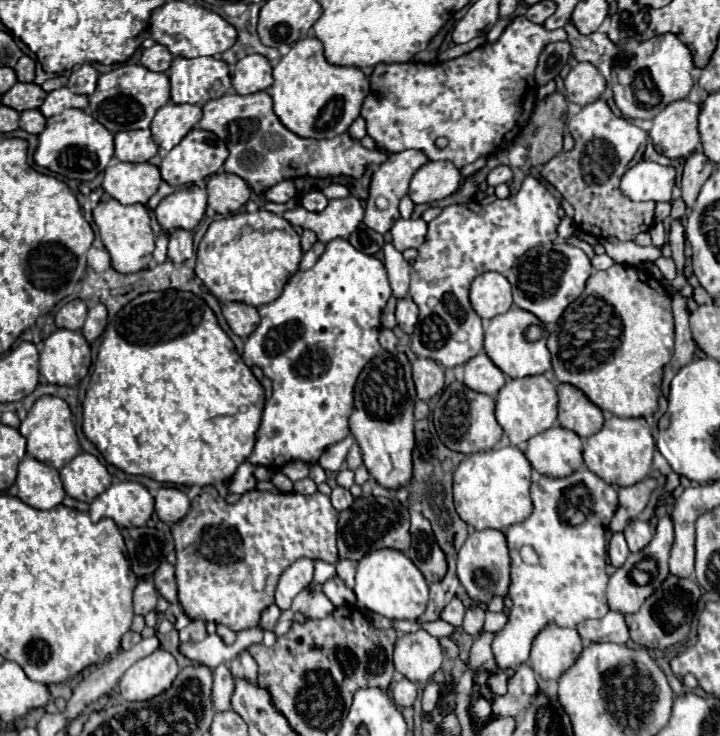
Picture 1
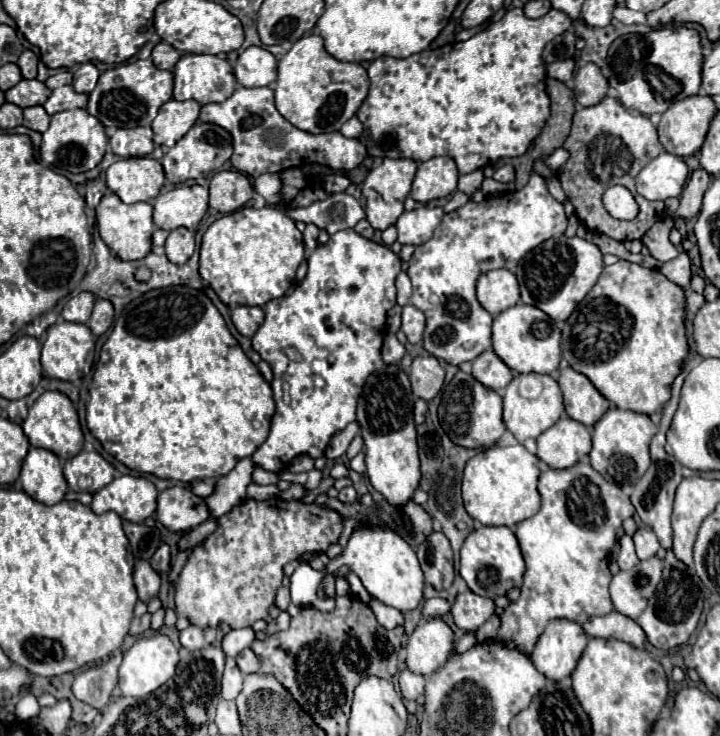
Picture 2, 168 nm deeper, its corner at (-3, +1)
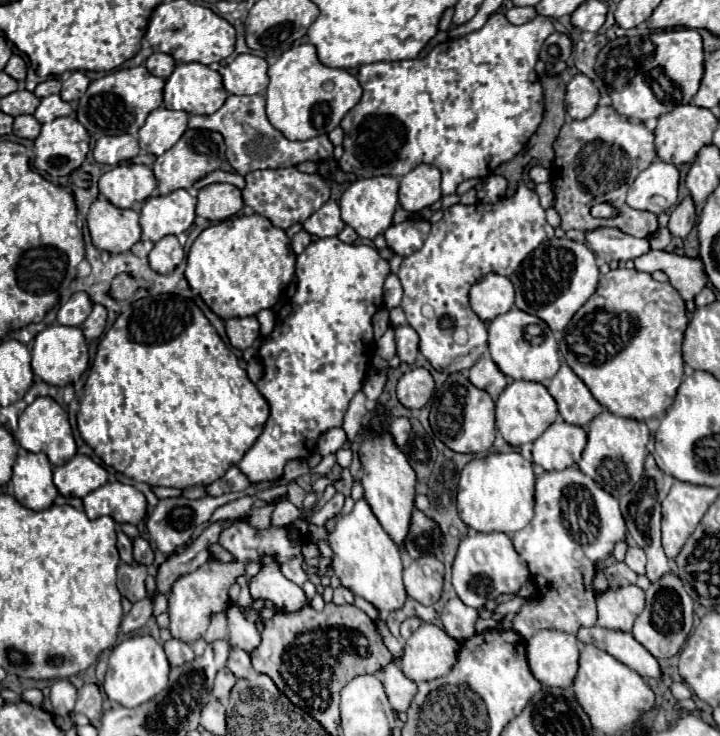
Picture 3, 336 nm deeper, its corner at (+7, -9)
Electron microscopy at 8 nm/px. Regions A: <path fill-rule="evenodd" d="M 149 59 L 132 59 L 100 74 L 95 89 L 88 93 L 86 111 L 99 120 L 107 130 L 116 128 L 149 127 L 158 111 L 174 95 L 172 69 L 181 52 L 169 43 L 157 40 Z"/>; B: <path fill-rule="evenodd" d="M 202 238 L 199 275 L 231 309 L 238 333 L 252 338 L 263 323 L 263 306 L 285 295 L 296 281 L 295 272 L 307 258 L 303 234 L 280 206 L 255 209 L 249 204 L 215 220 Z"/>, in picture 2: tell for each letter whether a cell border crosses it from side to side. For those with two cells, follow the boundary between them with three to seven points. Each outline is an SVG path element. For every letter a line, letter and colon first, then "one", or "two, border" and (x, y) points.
A: two, border (150, 57), (150, 60), (158, 68), (171, 71)
B: two, border (261, 308), (255, 305), (240, 304), (231, 310)

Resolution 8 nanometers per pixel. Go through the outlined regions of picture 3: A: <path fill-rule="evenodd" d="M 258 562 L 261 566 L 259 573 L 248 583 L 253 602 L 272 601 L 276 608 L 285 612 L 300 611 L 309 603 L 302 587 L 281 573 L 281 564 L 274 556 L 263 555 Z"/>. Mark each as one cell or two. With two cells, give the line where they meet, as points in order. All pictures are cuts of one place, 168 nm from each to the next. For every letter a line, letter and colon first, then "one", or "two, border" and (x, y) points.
A: one

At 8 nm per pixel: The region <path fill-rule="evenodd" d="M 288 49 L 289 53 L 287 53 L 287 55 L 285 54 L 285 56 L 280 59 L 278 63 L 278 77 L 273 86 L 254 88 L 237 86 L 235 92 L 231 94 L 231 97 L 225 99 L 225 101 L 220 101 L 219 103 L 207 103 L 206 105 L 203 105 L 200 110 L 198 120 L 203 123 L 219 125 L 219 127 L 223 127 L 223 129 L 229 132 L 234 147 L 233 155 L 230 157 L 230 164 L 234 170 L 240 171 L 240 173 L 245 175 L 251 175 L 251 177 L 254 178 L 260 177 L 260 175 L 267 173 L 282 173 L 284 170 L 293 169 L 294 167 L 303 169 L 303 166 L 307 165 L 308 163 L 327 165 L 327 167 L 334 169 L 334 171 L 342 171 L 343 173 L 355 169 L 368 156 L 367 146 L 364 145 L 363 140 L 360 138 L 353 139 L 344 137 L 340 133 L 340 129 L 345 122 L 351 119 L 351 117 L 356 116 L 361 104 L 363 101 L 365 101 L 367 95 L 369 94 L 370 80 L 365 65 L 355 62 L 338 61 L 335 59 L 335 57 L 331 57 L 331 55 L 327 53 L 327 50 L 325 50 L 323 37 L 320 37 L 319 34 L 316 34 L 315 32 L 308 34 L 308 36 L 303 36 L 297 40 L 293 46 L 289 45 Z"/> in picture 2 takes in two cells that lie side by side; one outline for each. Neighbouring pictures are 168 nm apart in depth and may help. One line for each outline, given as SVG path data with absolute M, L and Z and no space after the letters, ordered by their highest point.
M315 32L303 36L293 46L288 47L289 53L278 63L278 77L273 84L274 101L282 117L291 125L312 134L333 133L340 131L341 126L356 116L361 104L367 98L370 80L365 65L355 62L338 61L331 57L324 47L324 39Z
M237 86L231 97L219 103L207 103L198 120L223 127L231 135L233 155L230 164L236 171L257 178L267 173L282 173L286 169L303 169L308 163L327 165L343 173L355 169L368 156L362 139L344 137L340 131L312 134L297 129L277 111L273 86L247 88Z

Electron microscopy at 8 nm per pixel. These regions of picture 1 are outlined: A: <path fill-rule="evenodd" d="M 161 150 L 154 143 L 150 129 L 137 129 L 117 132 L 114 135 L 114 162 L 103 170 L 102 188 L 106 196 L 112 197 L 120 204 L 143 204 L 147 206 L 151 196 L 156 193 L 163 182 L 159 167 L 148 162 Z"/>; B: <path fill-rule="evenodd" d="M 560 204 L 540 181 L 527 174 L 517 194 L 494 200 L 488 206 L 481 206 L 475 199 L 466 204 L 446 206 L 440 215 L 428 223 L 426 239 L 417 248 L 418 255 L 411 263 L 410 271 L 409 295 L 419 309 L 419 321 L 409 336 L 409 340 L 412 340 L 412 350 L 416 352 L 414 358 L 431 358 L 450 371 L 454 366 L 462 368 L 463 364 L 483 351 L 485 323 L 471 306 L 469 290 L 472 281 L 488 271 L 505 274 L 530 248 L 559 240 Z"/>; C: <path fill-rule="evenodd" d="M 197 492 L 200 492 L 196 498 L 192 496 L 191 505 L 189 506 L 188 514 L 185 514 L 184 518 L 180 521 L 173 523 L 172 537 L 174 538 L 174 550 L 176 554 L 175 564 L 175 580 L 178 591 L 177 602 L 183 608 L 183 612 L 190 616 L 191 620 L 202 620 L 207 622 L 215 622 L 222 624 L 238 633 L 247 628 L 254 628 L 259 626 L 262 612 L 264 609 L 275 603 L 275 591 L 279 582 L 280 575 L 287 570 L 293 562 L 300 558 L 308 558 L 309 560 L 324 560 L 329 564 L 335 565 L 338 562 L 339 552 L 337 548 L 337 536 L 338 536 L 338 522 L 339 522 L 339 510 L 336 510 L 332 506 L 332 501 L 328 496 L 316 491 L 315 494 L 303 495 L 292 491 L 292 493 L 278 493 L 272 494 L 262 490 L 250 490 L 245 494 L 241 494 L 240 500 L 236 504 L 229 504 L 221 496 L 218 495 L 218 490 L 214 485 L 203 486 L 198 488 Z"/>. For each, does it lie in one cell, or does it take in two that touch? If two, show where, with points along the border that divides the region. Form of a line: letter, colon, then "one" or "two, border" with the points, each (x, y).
A: two, border (116, 161), (132, 162), (147, 162)
B: one
C: one

